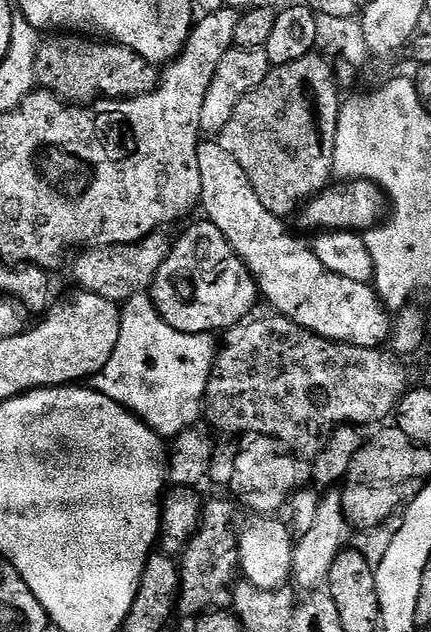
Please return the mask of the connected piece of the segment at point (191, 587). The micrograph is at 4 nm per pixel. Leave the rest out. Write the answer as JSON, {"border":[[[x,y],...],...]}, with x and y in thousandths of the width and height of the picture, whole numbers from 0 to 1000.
{"border":[[[483,791],[471,801],[462,837],[413,883],[415,943],[411,964],[420,972],[469,973],[506,965],[538,949],[541,921],[555,900],[555,851],[545,831],[545,805],[527,793]]]}

